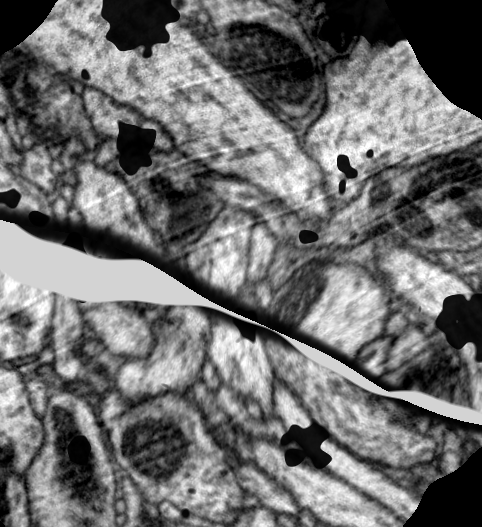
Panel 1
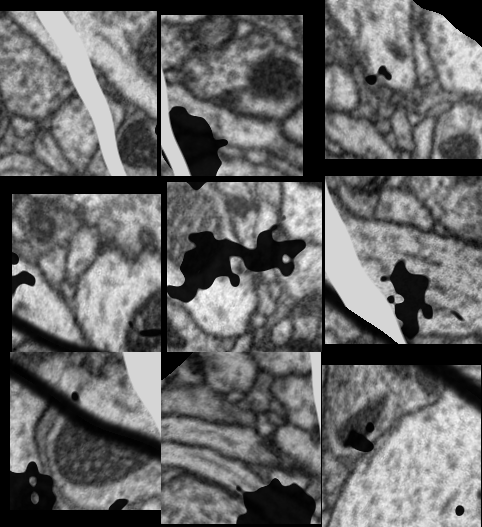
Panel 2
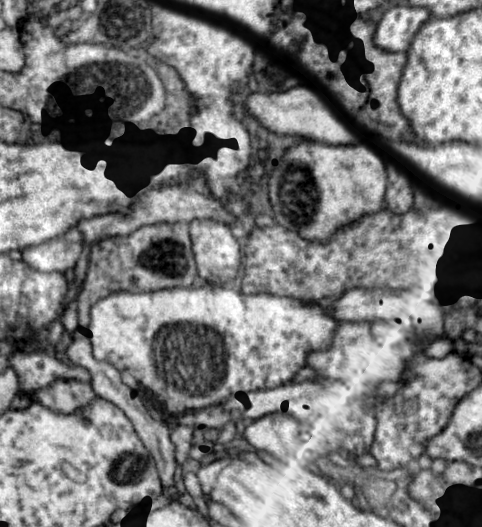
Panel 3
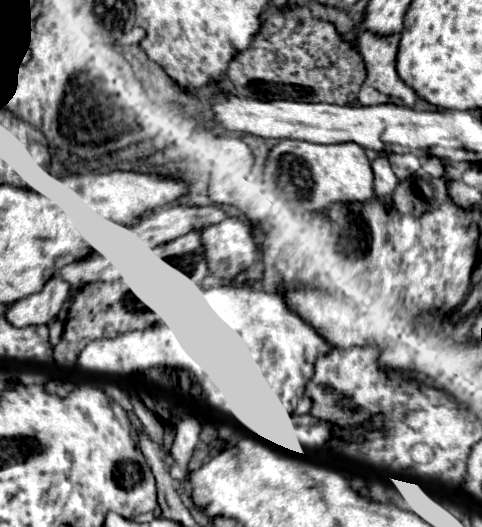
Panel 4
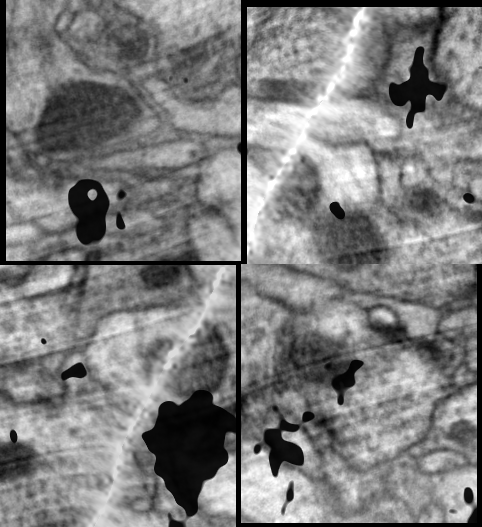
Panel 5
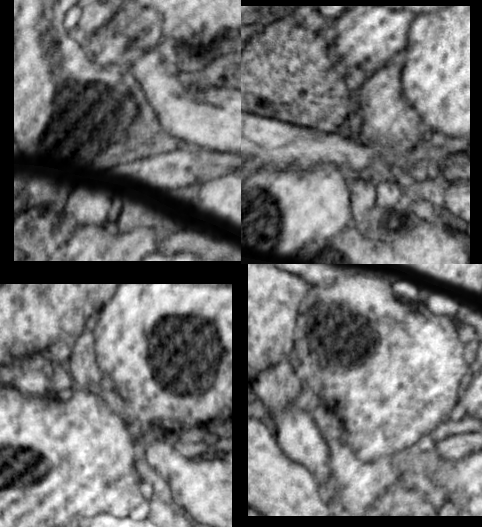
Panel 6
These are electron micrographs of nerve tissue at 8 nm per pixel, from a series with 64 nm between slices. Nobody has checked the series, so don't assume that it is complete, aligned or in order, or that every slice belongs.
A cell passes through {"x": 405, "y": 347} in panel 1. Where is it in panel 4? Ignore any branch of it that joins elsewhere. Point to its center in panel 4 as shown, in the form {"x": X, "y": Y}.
{"x": 402, "y": 165}

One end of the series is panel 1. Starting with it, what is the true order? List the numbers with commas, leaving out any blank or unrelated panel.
1, 2, 3, 4, 5, 6

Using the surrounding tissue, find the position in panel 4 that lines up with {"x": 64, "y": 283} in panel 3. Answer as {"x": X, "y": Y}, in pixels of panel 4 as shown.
{"x": 41, "y": 338}

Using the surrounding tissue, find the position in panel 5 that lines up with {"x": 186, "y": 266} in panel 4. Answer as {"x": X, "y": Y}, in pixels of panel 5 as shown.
{"x": 172, "y": 275}

